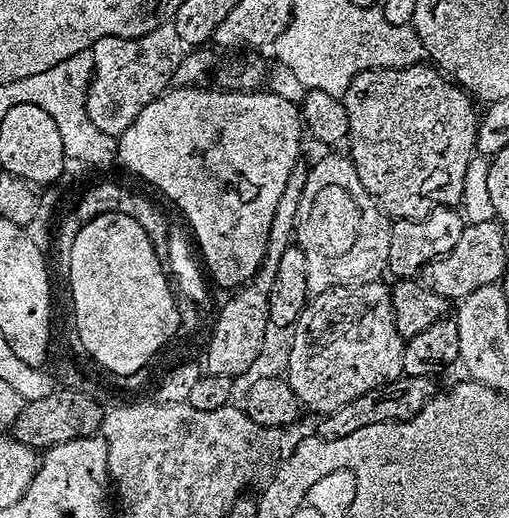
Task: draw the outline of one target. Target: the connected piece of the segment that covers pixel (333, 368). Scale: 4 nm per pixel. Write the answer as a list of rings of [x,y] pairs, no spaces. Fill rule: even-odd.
[[[380,281],[378,283],[357,285],[356,287],[333,287],[330,291],[314,296],[301,313],[298,323],[294,324],[293,331],[296,331],[296,335],[292,337],[291,341],[289,340],[290,351],[285,370],[285,380],[300,404],[306,410],[308,407],[309,410],[316,411],[316,416],[326,417],[332,411],[341,409],[341,405],[349,405],[349,401],[353,401],[357,397],[368,395],[371,391],[380,390],[384,385],[394,384],[403,375],[403,345],[405,340],[399,335],[397,325],[395,324],[395,309],[391,304],[391,287],[385,284],[386,282]]]

